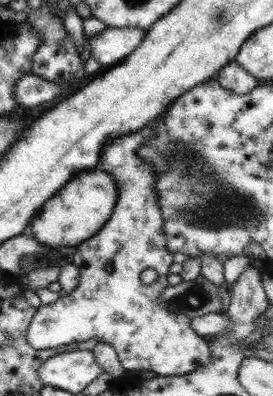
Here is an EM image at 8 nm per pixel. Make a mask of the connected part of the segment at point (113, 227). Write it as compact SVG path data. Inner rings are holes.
M149 127L137 130L137 133L125 134L113 138L101 149L100 161L95 168L109 173L116 182L117 200L109 220L91 237L76 245L71 263L79 269L80 279L77 286L67 295L47 305L39 305L32 321L26 328L26 341L33 350L45 350L69 343L80 343L89 337L97 338L114 348L121 368L127 375L142 371L155 372L158 376L181 376L201 369L210 361L210 346L206 338L200 337L190 325L190 319L183 315L166 311L166 306L158 305L159 293L168 285L167 269L172 262L171 253L166 249L163 217L158 205L158 196L154 182L154 168L147 166L138 157L138 148L149 137ZM153 269L157 273L155 281L143 285L139 281L142 270Z

